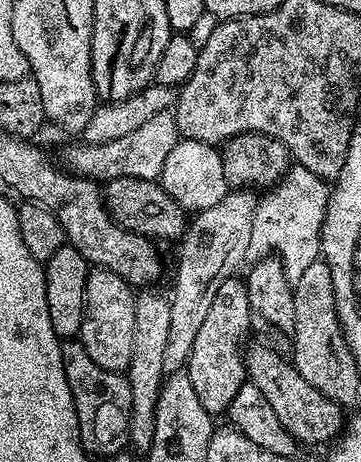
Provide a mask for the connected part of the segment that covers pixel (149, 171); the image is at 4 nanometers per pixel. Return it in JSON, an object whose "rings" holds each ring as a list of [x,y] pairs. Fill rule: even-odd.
{"rings":[[[168,111],[153,115],[153,119],[141,123],[137,131],[129,131],[129,135],[121,135],[121,139],[96,145],[86,143],[71,145],[64,151],[63,157],[67,160],[65,165],[70,172],[81,177],[89,177],[96,183],[106,183],[122,177],[153,181],[162,178],[165,159],[169,159],[169,151],[173,151],[179,140],[181,138],[175,122],[175,114]]]}

